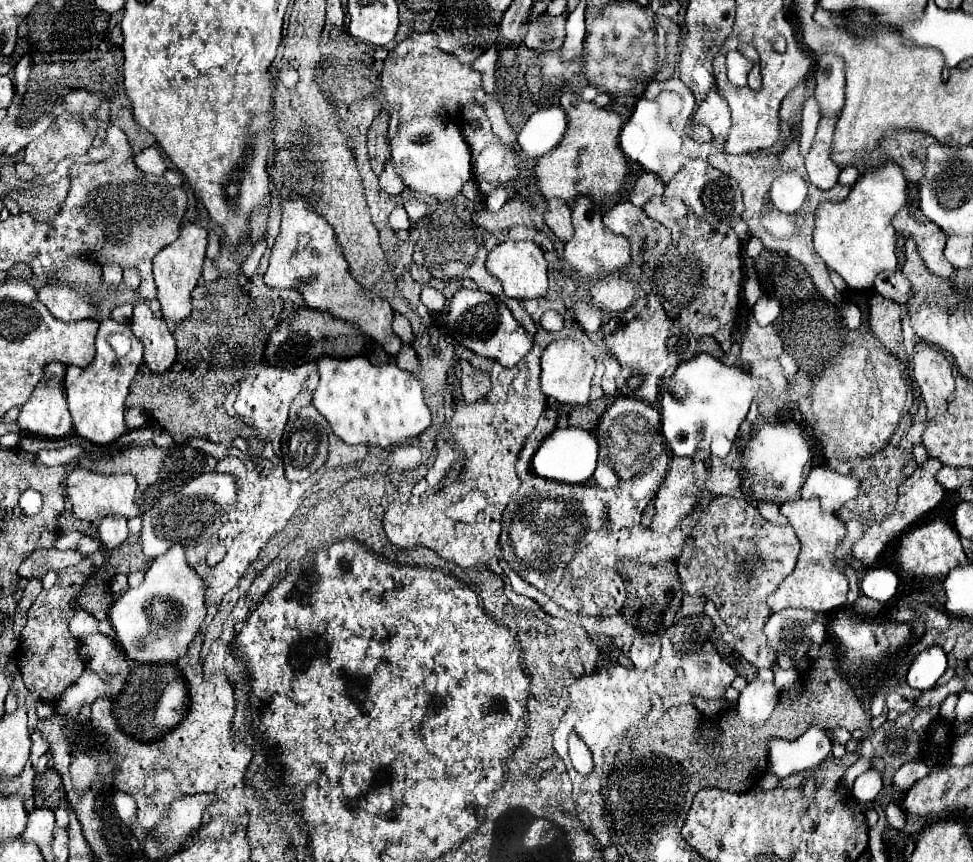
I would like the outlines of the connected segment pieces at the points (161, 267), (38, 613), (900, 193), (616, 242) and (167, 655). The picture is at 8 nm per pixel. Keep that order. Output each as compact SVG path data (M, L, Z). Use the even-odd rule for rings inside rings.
M184 224L180 228L180 236L154 256L154 282L158 288L158 300L162 304L162 316L170 322L178 324L184 318L188 318L192 312L190 292L194 290L202 274L206 242L208 242L208 232L202 226Z
M102 551L95 552L68 570L55 572L58 582L52 590L42 590L36 602L28 610L28 624L22 630L22 642L14 652L24 684L30 692L36 692L44 702L58 702L68 686L72 686L84 668L84 660L78 654L78 640L68 630L68 620L76 614L76 596L82 586L105 562Z
M880 164L878 168L860 174L850 190L850 196L842 202L824 202L816 210L814 248L826 262L826 266L838 272L852 290L868 290L874 284L874 276L882 270L896 270L896 232L892 218L908 204L906 178L898 164Z
M578 198L572 206L572 224L574 224L574 238L564 244L564 258L570 266L582 272L586 278L598 280L608 274L620 274L630 264L630 244L624 236L610 232L602 224L602 214L598 206L590 198Z
M174 544L166 554L152 562L140 586L126 590L112 604L110 624L116 630L116 642L132 660L164 664L176 662L186 654L190 640L206 618L206 590L206 582L188 566L184 548Z

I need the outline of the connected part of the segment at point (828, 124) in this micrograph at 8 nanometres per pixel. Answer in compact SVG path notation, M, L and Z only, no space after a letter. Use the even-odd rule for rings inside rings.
M826 116L818 124L816 138L812 142L812 150L806 156L806 170L808 178L814 186L828 190L838 182L840 168L830 160L830 144L838 116Z

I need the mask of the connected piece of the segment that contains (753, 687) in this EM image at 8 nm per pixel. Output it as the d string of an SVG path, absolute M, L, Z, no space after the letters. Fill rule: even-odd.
M760 678L748 682L748 686L740 692L736 710L740 714L740 718L744 722L754 720L754 724L764 724L774 706L778 702L778 688L774 686L774 682L764 682Z

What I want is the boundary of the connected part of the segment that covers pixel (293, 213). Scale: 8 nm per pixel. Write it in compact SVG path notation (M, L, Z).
M296 196L294 200L282 202L282 222L280 234L272 246L270 266L264 274L264 282L274 288L296 288L302 292L306 306L330 312L336 318L344 318L354 326L362 328L366 336L378 340L382 348L396 356L402 348L402 340L392 330L394 310L378 294L362 288L350 274L344 252L336 240L334 228L310 206L306 196Z

